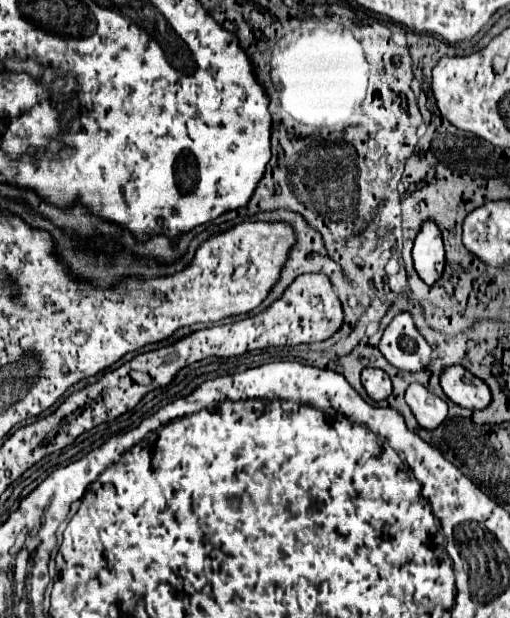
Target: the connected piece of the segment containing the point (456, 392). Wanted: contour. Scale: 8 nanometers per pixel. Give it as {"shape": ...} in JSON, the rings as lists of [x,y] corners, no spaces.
{"shape":[[[463,366],[445,368],[441,374],[441,388],[451,402],[467,410],[485,410],[491,404],[489,386]]]}

